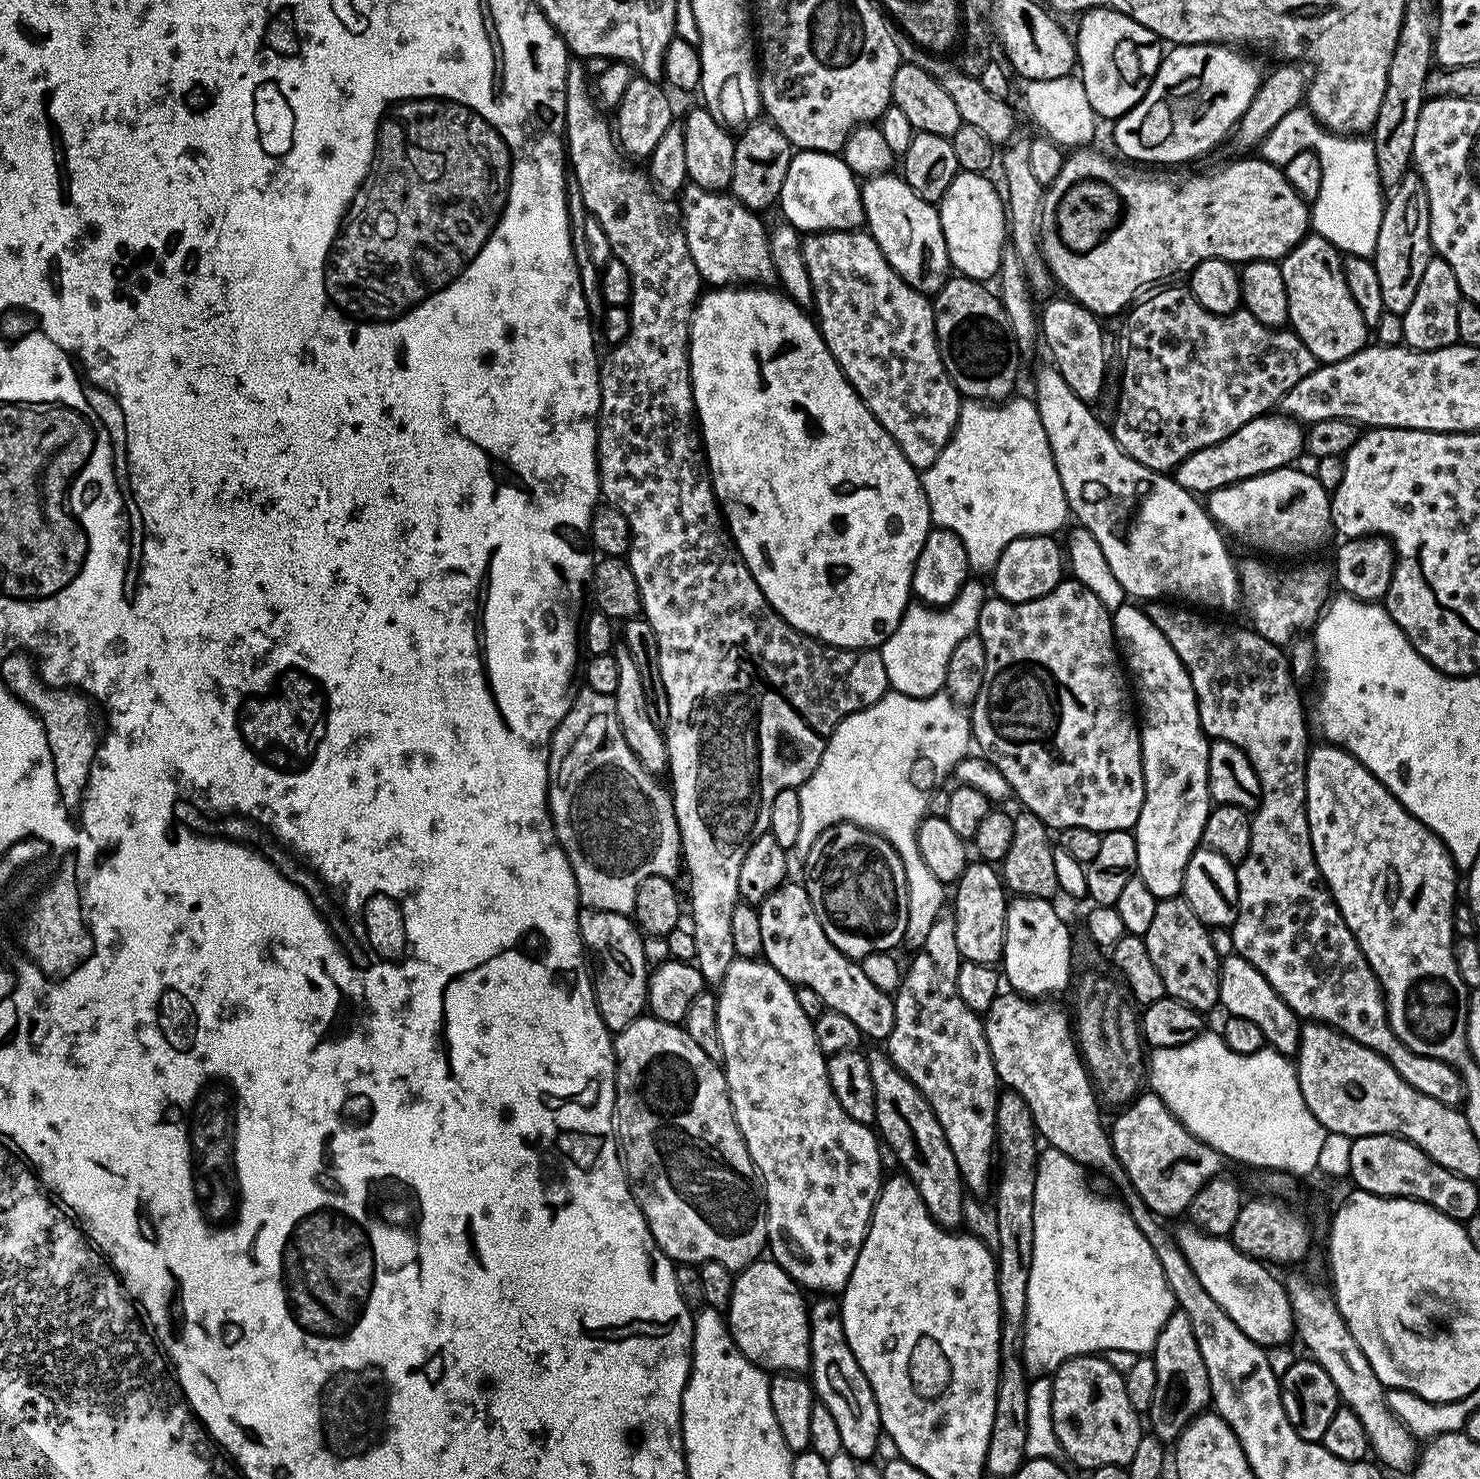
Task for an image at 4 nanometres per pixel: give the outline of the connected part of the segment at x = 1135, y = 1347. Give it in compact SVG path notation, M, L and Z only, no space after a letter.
M1045 1147L1043 1151L1039 1153L1036 1162L1036 1185L1034 1186L1034 1250L1032 1251L1032 1265L1030 1266L1030 1286L1026 1290L1026 1322L1024 1323L1024 1350L1022 1353L1022 1359L1024 1361L1024 1369L1028 1371L1029 1377L1035 1378L1029 1383L1028 1386L1028 1397L1026 1398L1026 1450L1024 1451L1025 1457L1028 1460L1055 1460L1059 1461L1062 1456L1062 1449L1058 1438L1054 1434L1054 1422L1052 1421L1052 1381L1047 1375L1040 1376L1045 1372L1045 1374L1051 1374L1056 1371L1056 1367L1059 1364L1064 1363L1065 1360L1071 1360L1074 1356L1086 1356L1089 1354L1112 1354L1108 1352L1136 1352L1132 1354L1148 1354L1151 1353L1152 1349L1156 1346L1156 1339L1161 1330L1166 1326L1166 1322L1171 1318L1172 1313L1177 1311L1178 1305L1174 1294L1170 1290L1170 1286L1166 1282L1166 1274L1162 1274L1162 1262L1158 1262L1158 1257L1154 1254L1154 1249L1148 1242L1146 1238L1142 1236L1142 1231L1138 1230L1138 1226L1134 1224L1134 1219L1131 1218L1128 1213L1127 1207L1122 1206L1119 1199L1111 1200L1108 1196L1099 1196L1094 1189L1088 1185L1088 1180L1086 1177L1085 1169L1079 1164L1075 1164L1069 1156L1062 1154L1057 1148Z

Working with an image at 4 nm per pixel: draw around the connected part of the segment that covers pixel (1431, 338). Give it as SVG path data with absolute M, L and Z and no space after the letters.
M1433 255L1430 262L1426 262L1426 271L1422 273L1422 282L1418 282L1418 291L1410 302L1410 310L1403 314L1402 330L1404 331L1403 343L1409 348L1416 348L1420 352L1429 352L1439 348L1449 348L1458 341L1458 306L1461 302L1458 278L1454 278L1454 270L1450 270L1450 262L1441 256Z

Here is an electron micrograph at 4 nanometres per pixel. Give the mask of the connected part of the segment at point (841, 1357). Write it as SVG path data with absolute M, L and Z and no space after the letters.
M824 1294L811 1301L808 1329L812 1351L810 1383L815 1399L824 1404L826 1410L830 1410L830 1415L838 1426L838 1435L842 1437L844 1451L857 1462L871 1461L876 1456L878 1438L882 1434L880 1407L862 1366L858 1366L858 1358L854 1358L854 1350L850 1350L846 1342L840 1306L831 1295Z

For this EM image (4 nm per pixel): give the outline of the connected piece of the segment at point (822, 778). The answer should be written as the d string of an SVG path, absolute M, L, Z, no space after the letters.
M887 691L883 698L874 702L869 708L850 714L827 737L820 765L805 784L800 785L800 801L802 802L802 823L798 829L798 842L794 849L797 857L808 855L810 846L814 846L814 838L822 830L835 824L857 824L876 832L902 858L902 866L906 870L906 890L908 891L908 921L904 939L909 949L915 950L922 942L926 942L926 934L930 926L945 911L944 892L946 885L938 882L934 874L926 867L926 862L918 854L918 826L928 815L927 802L930 794L945 783L947 776L953 775L956 764L969 755L968 747L973 747L972 721L969 713L961 705L956 704L947 694L914 698L901 692Z

